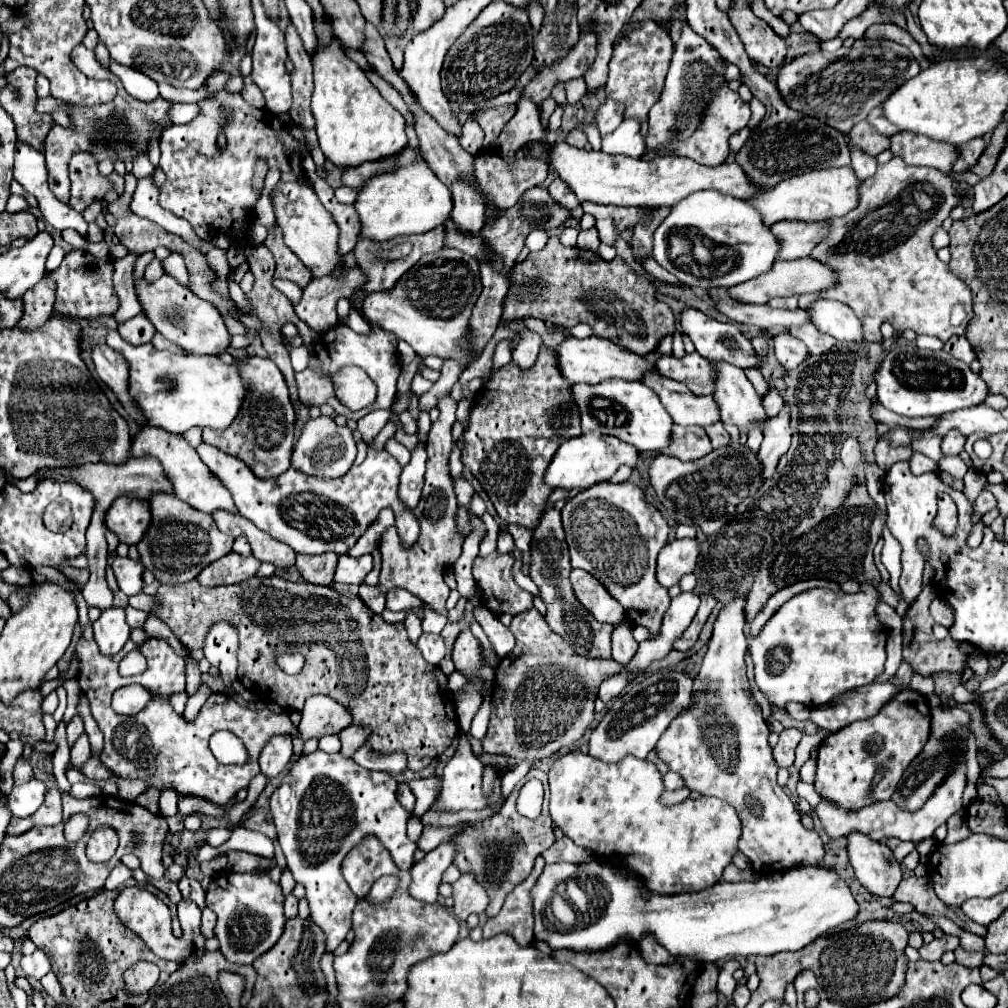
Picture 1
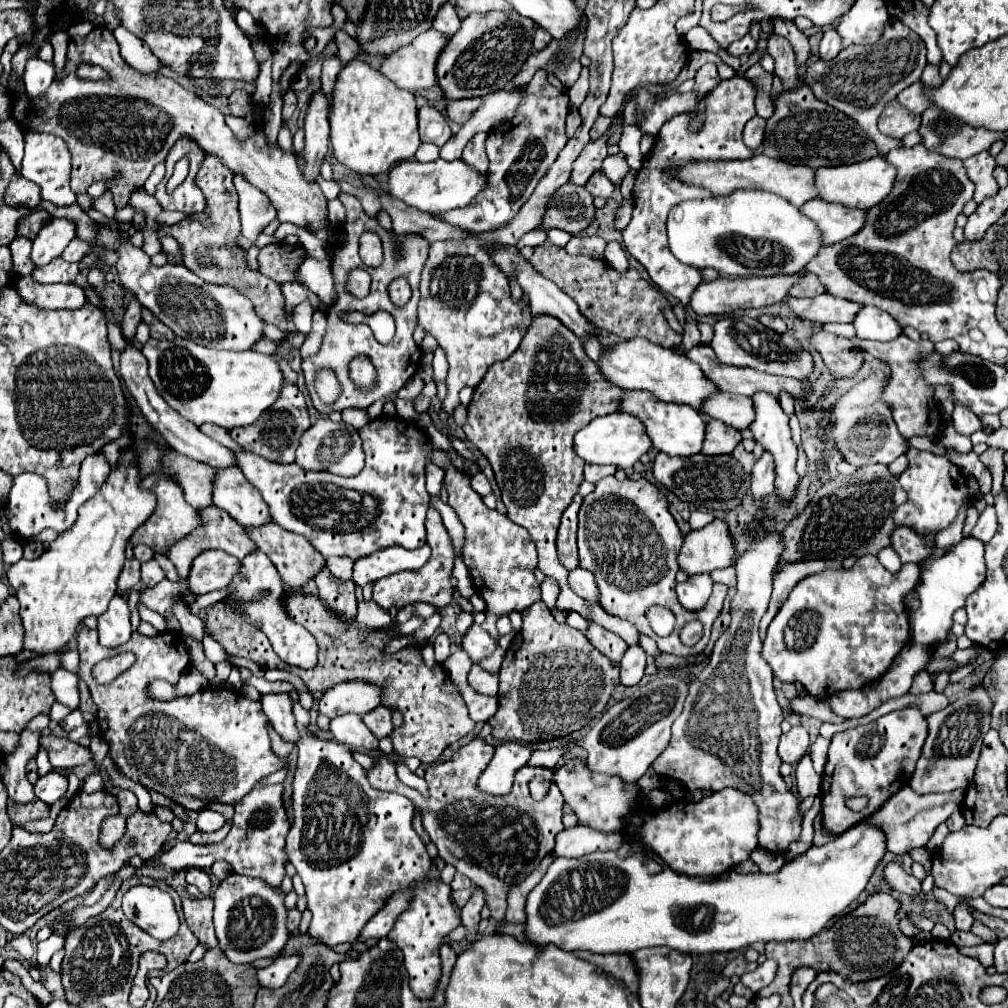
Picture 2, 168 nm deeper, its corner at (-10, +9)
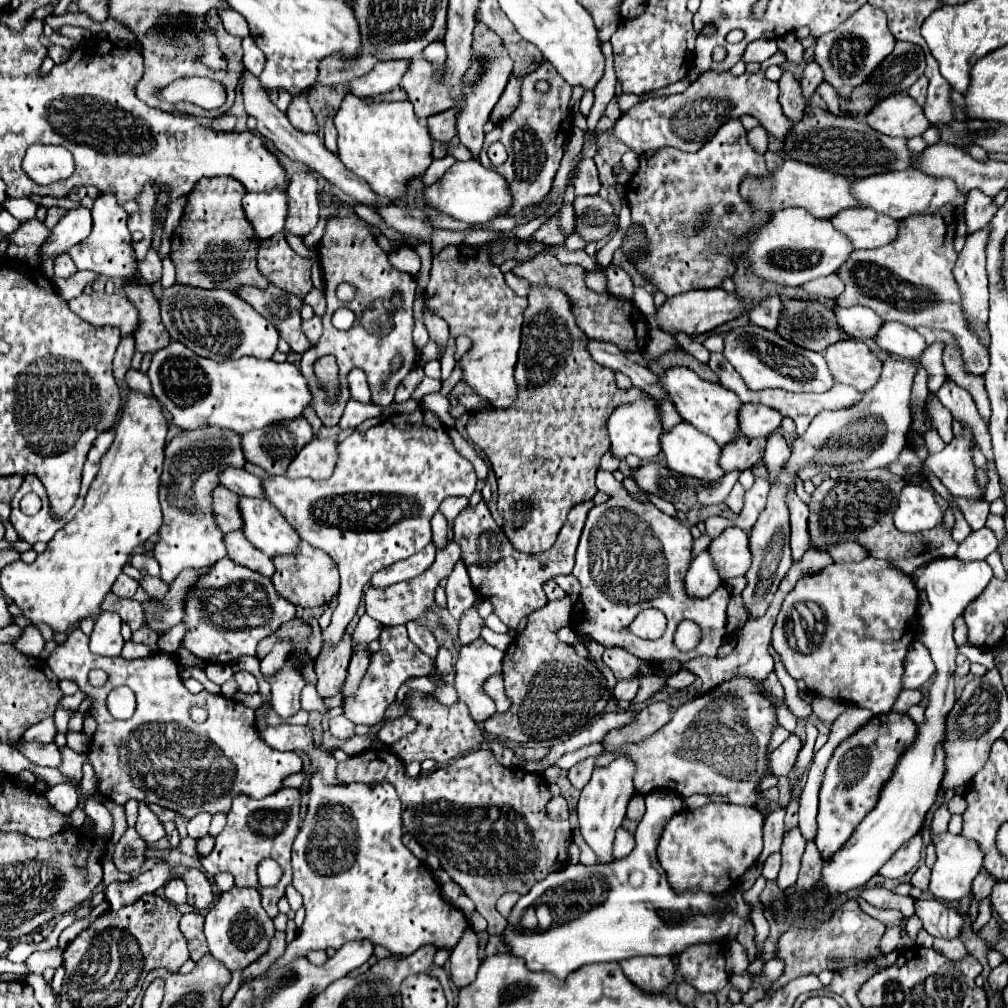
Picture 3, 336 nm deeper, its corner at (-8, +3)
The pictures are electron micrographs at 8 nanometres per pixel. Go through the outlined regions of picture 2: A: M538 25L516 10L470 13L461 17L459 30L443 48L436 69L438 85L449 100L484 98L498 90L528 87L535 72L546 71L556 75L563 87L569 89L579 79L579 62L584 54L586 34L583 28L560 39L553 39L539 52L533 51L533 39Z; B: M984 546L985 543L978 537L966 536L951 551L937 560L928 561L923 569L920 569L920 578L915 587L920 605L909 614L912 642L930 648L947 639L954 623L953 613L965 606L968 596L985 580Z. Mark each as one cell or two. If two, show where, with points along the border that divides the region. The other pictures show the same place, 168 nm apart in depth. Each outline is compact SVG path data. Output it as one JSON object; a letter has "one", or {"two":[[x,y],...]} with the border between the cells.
{"A":{"two":[[534,51],[526,58],[506,88]]},"B":"one"}

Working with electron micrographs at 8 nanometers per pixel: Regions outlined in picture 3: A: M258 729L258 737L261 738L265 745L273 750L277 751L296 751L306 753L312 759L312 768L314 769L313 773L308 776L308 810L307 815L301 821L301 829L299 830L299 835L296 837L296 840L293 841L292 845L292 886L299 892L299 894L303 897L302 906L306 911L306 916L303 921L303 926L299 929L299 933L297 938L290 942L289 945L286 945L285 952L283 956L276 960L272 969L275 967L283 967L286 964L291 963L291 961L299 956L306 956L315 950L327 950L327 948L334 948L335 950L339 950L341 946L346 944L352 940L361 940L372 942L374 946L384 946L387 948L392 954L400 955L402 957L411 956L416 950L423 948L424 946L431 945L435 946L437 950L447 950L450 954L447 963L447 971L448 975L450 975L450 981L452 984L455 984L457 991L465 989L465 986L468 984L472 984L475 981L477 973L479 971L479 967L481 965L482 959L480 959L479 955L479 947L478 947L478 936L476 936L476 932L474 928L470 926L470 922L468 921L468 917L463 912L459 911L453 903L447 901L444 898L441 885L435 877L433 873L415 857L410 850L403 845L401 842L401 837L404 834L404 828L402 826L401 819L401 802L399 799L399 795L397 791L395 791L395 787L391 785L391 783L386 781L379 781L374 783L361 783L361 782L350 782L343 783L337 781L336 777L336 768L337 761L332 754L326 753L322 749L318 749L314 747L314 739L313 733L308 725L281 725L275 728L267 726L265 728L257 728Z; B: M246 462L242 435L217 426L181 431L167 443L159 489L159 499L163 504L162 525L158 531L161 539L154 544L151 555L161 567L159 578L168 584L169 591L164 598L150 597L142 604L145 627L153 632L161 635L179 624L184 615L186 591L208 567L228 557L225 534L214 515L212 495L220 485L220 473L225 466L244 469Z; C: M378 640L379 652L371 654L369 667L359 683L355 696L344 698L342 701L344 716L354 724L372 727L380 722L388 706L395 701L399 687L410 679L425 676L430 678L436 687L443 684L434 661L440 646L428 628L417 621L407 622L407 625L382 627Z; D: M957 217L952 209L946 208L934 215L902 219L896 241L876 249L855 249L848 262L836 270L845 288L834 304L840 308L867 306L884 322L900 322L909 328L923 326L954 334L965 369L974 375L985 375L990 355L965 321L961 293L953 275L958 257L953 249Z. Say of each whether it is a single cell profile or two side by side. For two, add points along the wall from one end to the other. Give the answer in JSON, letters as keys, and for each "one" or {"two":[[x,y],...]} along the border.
{"A":{"two":[[470,926],[459,940],[450,954]]},"B":{"two":[[205,569],[186,568],[168,585]]},"C":{"two":[[406,625],[408,637],[433,659]]},"D":"one"}

